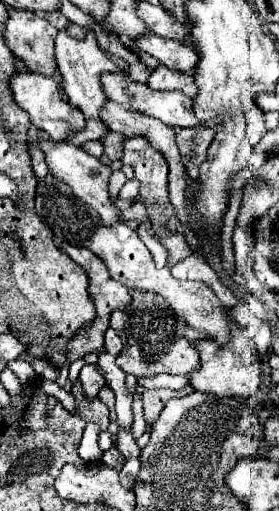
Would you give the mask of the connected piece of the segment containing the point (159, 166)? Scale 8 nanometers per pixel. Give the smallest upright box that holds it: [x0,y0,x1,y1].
[121,137,177,239]

